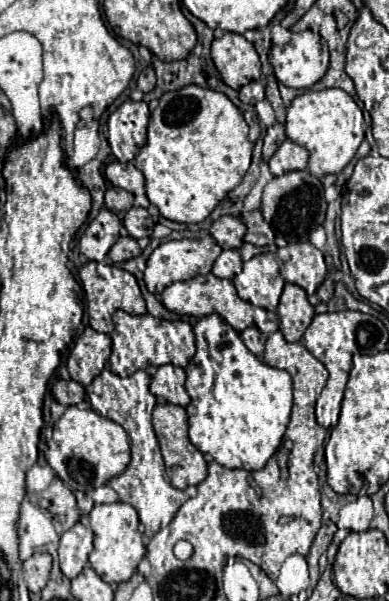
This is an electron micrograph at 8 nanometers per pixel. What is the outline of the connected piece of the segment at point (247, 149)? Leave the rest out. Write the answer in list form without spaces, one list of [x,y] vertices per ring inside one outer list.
[[[190,84],[182,90],[162,94],[158,106],[150,114],[147,143],[134,158],[134,166],[146,178],[146,196],[150,204],[154,204],[164,218],[198,224],[242,182],[252,160],[252,150],[253,143],[248,140],[248,124],[244,122],[242,112],[222,92]]]

